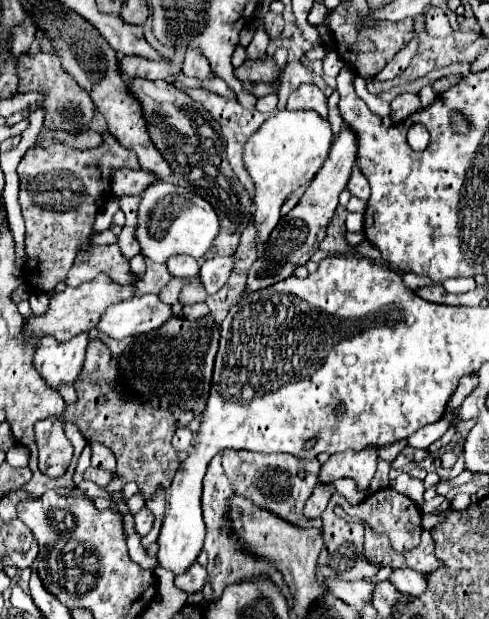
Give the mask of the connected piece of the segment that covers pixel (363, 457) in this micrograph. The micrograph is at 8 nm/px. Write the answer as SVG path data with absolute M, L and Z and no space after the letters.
M378 448L332 454L330 460L322 464L318 480L320 484L332 484L338 478L352 478L358 490L366 490L376 472L376 462L378 462Z

